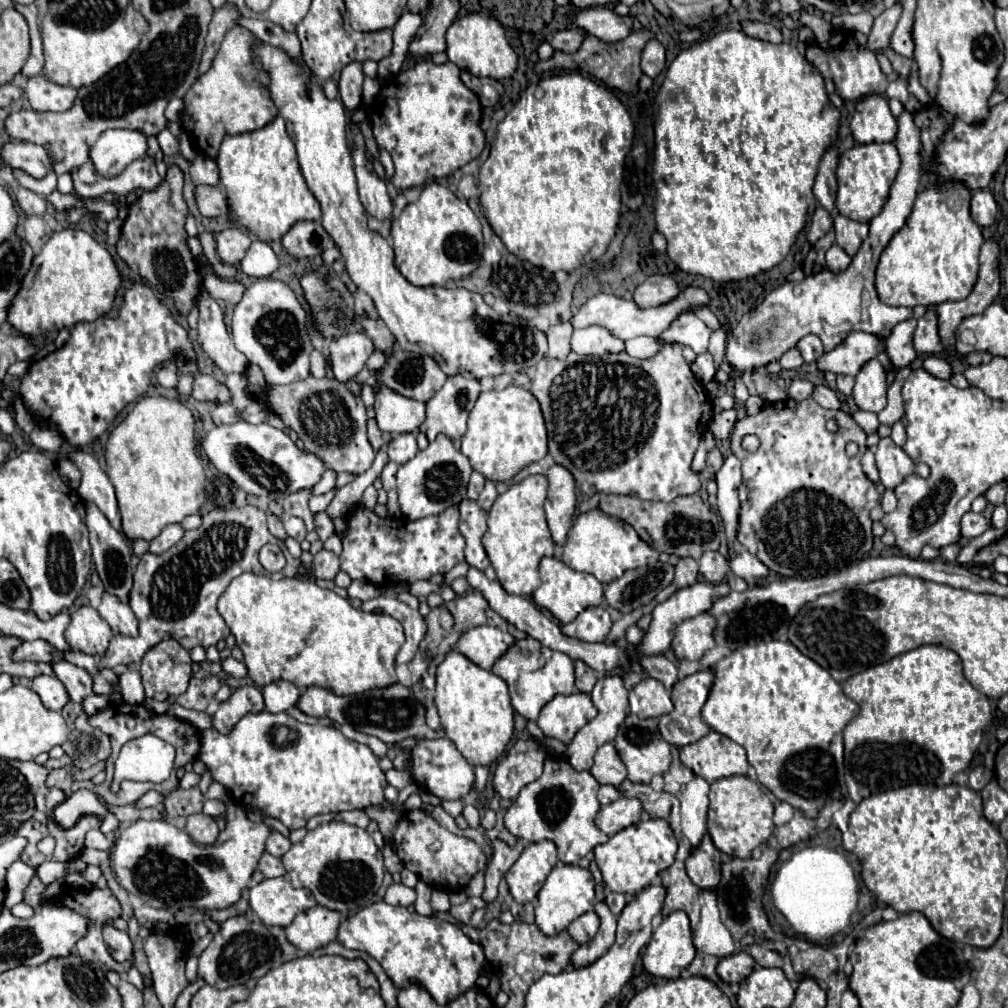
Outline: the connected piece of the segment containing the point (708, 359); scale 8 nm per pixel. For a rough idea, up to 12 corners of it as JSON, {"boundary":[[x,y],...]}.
{"boundary":[[708,352],[698,354],[692,372],[702,384],[714,378],[716,368]]}

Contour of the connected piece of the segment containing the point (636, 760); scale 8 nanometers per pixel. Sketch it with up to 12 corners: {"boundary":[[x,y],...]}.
{"boundary":[[628,714],[614,740],[628,780],[670,768],[656,718]]}

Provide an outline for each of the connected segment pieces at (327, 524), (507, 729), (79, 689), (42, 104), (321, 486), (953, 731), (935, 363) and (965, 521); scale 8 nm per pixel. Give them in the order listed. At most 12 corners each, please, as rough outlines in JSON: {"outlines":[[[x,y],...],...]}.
{"outlines":[[[326,512],[314,514],[314,528],[322,542],[334,532]],[[450,650],[434,702],[470,766],[490,766],[514,732],[500,676]],[[68,660],[50,666],[72,702],[92,694],[92,678]],[[44,76],[26,82],[30,108],[64,112],[76,90]],[[326,472],[312,490],[324,494],[336,486],[336,474]],[[960,656],[850,676],[846,766],[870,792],[952,784],[992,720]],[[924,358],[924,370],[936,378],[946,378],[946,360]],[[982,514],[962,516],[962,536],[980,536],[990,528]]]}

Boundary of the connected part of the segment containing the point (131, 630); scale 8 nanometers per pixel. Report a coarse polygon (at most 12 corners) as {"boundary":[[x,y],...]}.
{"boundary":[[112,594],[102,596],[100,616],[114,634],[138,636],[132,608]]}

